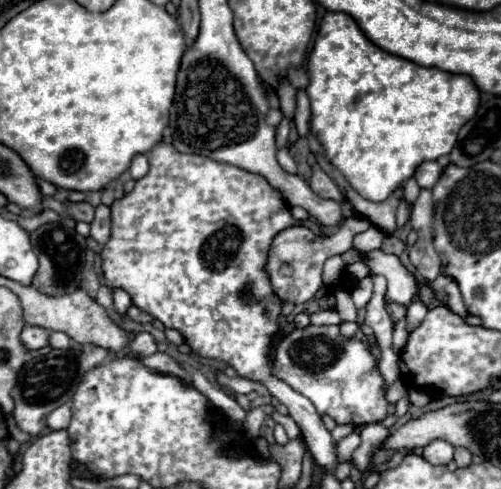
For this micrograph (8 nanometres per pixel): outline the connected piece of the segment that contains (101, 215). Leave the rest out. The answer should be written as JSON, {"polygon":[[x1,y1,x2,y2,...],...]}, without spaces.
{"polygon":[[99,205,95,209,95,219,91,223,91,237,99,243,105,245,111,235,111,207]]}

